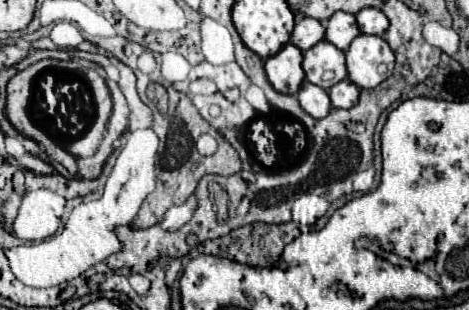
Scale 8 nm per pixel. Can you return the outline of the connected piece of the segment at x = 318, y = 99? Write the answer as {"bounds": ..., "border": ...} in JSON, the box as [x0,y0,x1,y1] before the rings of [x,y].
{"bounds":[297,81,331,119],"border":[[[309,81],[301,83],[297,99],[299,99],[301,109],[305,113],[309,113],[313,119],[323,119],[331,111],[331,101],[329,101],[327,91],[309,83]]]}

